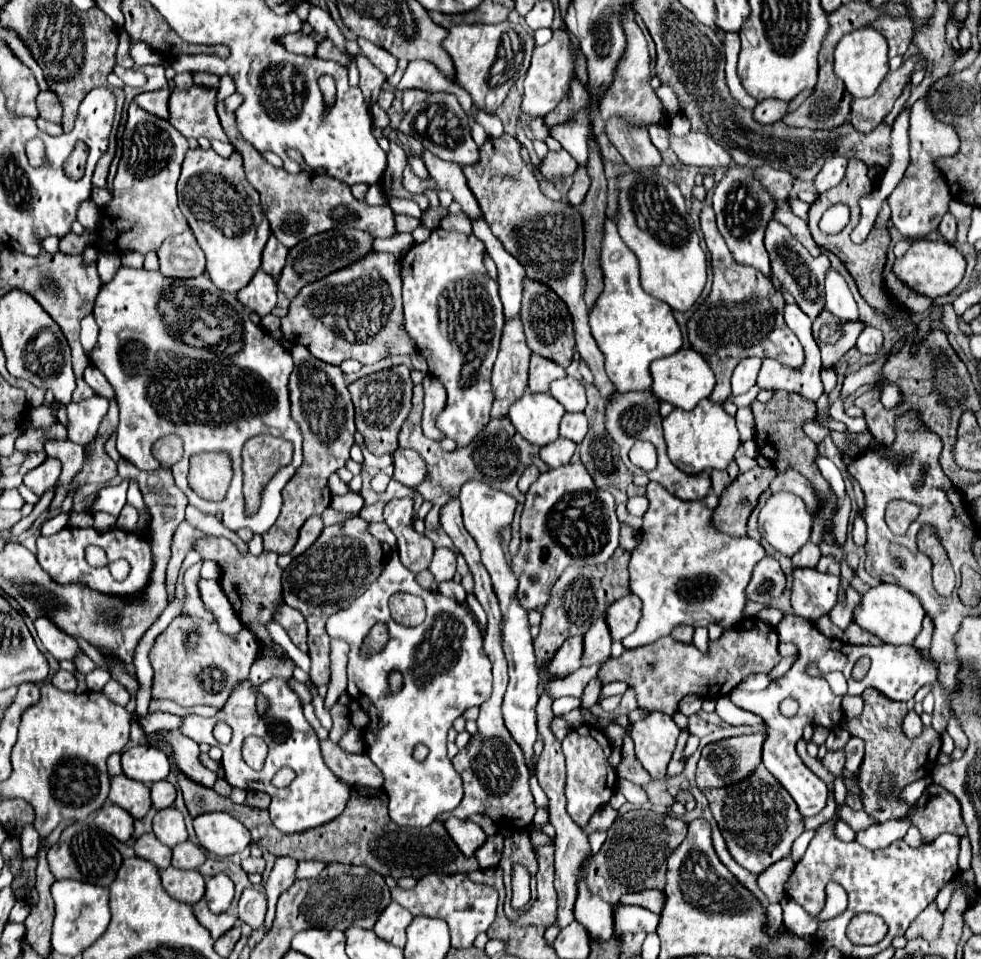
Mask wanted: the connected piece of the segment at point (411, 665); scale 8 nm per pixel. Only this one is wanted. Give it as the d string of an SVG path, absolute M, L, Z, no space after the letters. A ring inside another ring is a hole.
M393 553L379 579L347 609L329 617L327 633L351 645L347 693L359 701L377 729L363 731L363 743L369 759L383 771L383 789L389 795L391 819L401 827L427 827L437 815L455 809L463 799L461 777L447 757L447 731L457 717L469 707L483 705L491 693L491 661L483 651L483 637L477 625L455 599L423 589L415 581L415 575L401 565L399 555ZM393 593L419 595L425 601L427 619L409 629L397 625L387 607ZM379 621L389 627L389 641L381 653L373 653L365 659L361 655L361 645L369 629ZM391 671L403 675L403 687L397 693L389 691ZM417 743L429 747L429 757L423 763L413 759L413 747Z

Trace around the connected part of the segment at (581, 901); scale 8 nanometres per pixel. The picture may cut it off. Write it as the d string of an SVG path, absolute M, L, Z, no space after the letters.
M585 865L579 873L579 895L573 907L575 913L575 921L581 923L591 941L607 941L613 935L613 907L603 901L601 897L589 893L587 881L585 881Z

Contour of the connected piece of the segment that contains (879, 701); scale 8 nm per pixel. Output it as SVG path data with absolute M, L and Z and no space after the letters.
M867 687L863 691L863 701L865 701L863 713L859 717L845 719L843 723L865 723L865 727L869 729L869 733L865 735L859 733L859 737L863 737L865 741L865 759L861 763L857 781L863 791L863 805L865 805L863 809L867 811L867 815L883 823L883 821L907 815L909 807L899 801L899 793L905 785L925 777L929 769L935 767L937 755L941 749L941 735L933 727L925 727L923 735L915 739L907 739L901 729L901 723L907 711L905 703L891 701L873 687Z

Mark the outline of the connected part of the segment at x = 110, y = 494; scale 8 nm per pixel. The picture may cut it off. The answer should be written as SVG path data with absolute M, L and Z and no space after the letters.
M123 479L119 485L107 485L103 487L99 493L97 493L97 499L93 501L91 505L91 513L97 513L97 511L107 511L115 517L119 517L123 505L125 505L125 493L129 486L129 481Z

